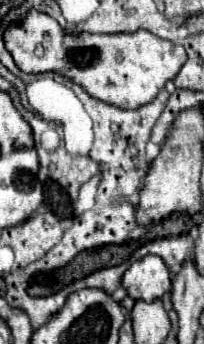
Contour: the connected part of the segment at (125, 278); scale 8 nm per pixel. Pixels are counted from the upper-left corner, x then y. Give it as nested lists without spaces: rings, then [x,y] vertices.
[[[150,254],[142,260],[136,260],[122,274],[122,286],[132,300],[154,302],[172,288],[172,280],[164,260],[160,256]]]

